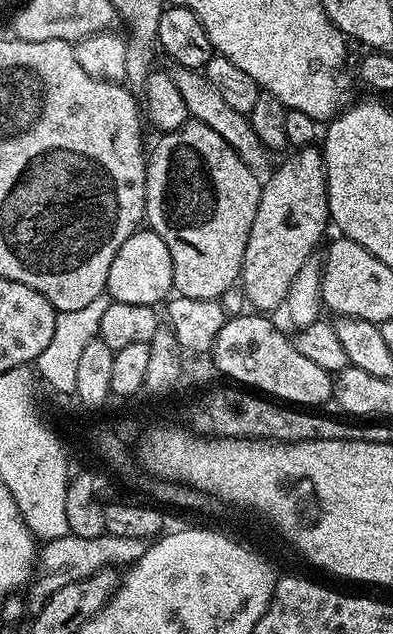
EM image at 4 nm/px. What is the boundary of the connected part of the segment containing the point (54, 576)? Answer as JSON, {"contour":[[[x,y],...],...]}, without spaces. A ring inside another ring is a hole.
{"contour":[[[66,534],[47,542],[39,552],[38,566],[31,584],[30,599],[36,607],[45,605],[50,596],[70,583],[84,581],[93,574],[103,572],[112,565],[128,567],[143,557],[147,542],[140,539],[124,539],[122,536],[102,534],[96,539],[84,539]]]}

